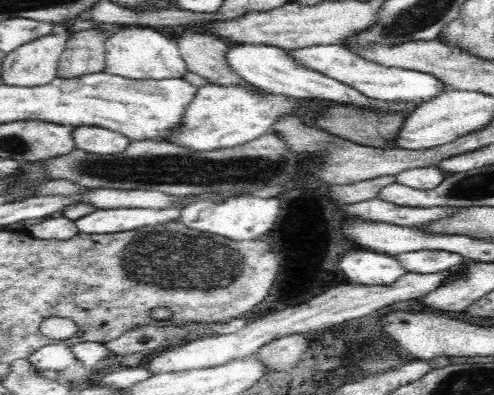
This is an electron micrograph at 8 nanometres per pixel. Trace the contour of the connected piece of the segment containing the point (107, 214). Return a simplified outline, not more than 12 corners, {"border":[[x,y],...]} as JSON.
{"border":[[174,208],[96,209],[79,232],[112,234],[179,218]]}

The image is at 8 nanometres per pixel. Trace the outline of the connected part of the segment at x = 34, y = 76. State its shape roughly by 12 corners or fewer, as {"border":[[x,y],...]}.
{"border":[[56,30],[9,52],[8,86],[57,77],[68,34]]}

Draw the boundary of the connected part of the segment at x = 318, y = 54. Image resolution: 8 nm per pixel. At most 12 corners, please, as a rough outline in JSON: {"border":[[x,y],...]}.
{"border":[[346,46],[288,51],[374,100],[421,105],[445,91],[433,74],[378,65]]}

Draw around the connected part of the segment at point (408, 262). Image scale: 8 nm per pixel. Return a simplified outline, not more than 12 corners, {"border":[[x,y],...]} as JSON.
{"border":[[446,250],[396,255],[406,271],[432,274],[462,265],[464,257]]}

